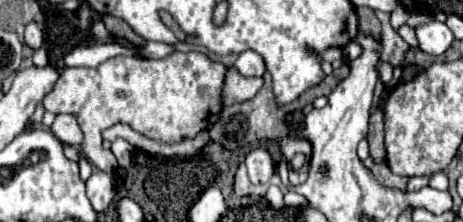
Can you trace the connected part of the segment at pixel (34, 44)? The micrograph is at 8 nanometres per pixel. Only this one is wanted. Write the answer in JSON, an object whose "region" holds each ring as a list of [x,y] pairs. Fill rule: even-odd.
{"region":[[[30,21],[30,23],[26,25],[24,39],[26,39],[26,43],[28,43],[32,49],[38,49],[38,47],[42,45],[42,31],[40,31],[40,27],[36,25],[36,21]]]}

